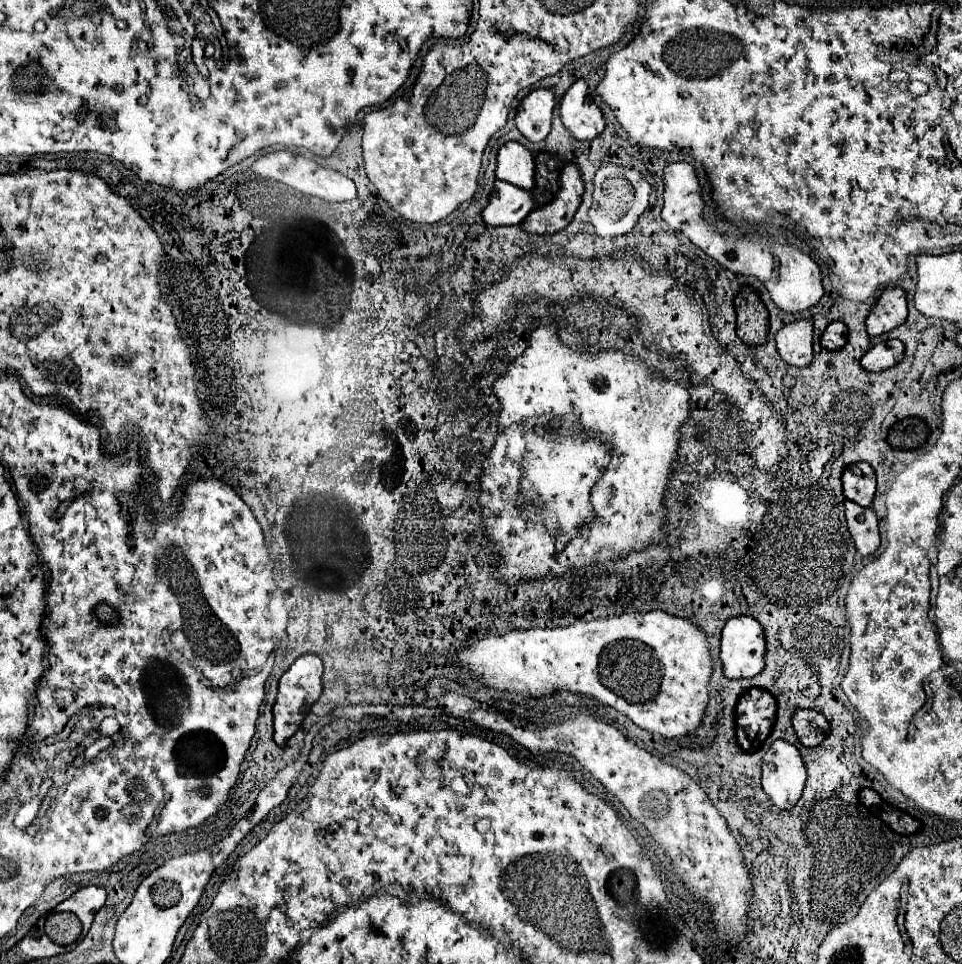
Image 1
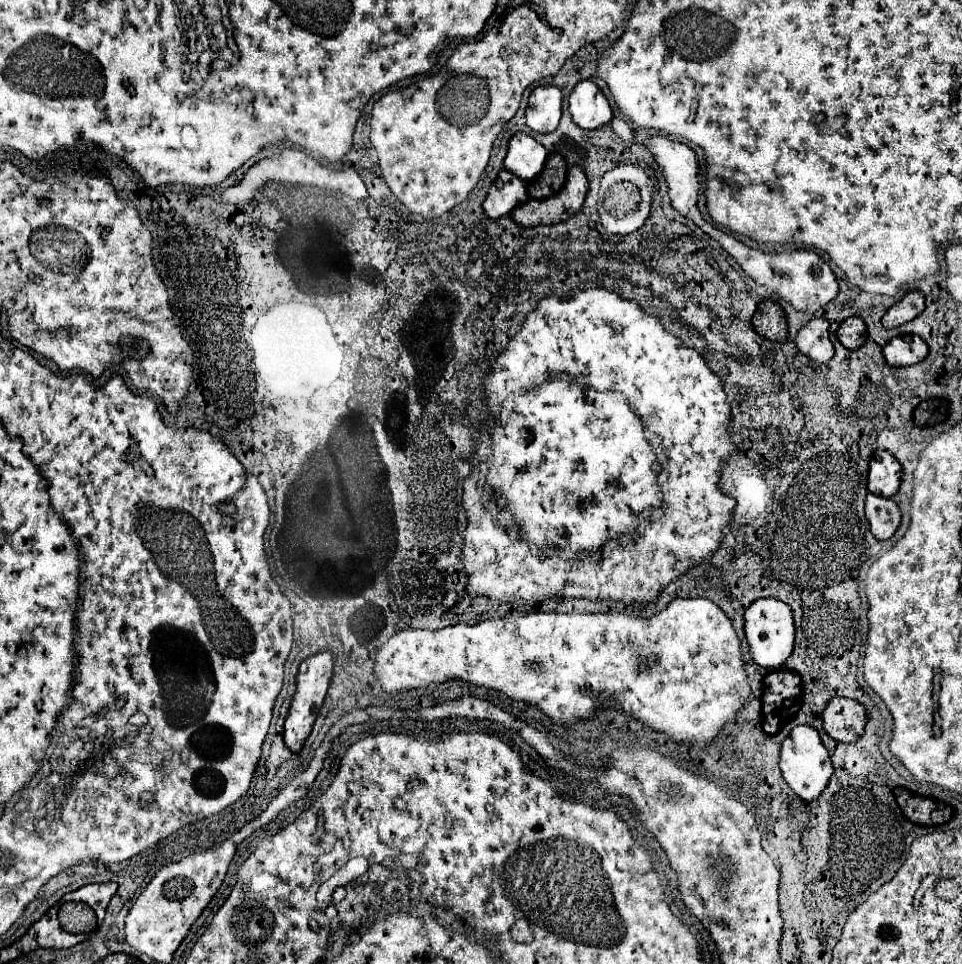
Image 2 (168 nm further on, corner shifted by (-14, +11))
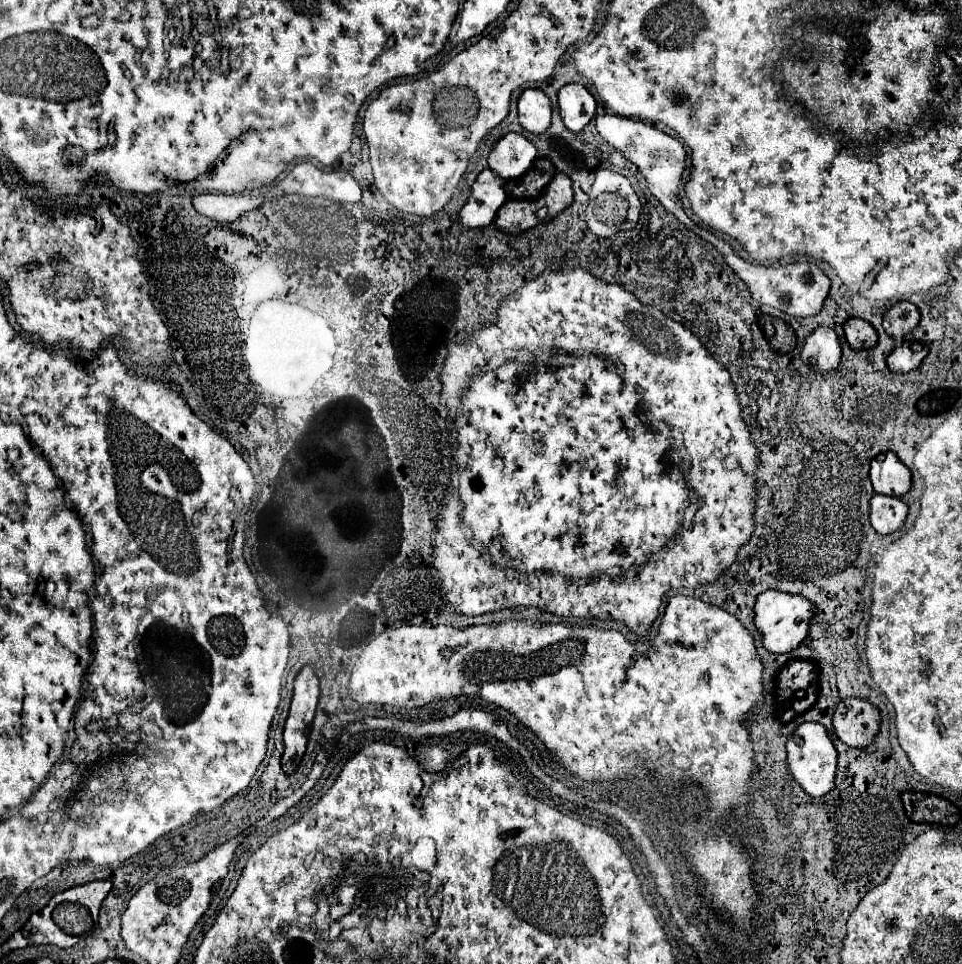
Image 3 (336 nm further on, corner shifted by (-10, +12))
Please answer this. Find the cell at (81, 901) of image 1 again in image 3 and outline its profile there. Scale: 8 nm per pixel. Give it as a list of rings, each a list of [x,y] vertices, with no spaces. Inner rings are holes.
[[[91,881],[91,883],[79,885],[79,887],[71,887],[55,897],[63,897],[63,901],[81,903],[81,905],[89,907],[89,911],[93,911],[93,919],[97,919],[101,903],[109,891],[111,891],[111,881]]]

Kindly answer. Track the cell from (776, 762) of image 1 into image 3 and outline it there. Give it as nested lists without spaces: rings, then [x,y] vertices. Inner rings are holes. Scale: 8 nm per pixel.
[[[803,723],[795,729],[795,733],[787,739],[787,763],[795,781],[803,787],[803,791],[811,797],[821,797],[833,789],[835,767],[837,767],[837,751],[827,735],[827,729],[819,723]]]

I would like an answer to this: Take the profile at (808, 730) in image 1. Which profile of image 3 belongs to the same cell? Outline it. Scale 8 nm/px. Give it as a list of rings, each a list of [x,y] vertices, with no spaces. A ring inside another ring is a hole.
[[[849,697],[833,713],[835,735],[849,747],[867,747],[879,731],[879,709],[865,699]]]

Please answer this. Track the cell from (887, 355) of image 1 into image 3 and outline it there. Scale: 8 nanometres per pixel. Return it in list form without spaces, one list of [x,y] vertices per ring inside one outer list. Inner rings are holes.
[[[903,341],[887,357],[887,367],[891,371],[897,371],[897,373],[913,371],[913,369],[917,369],[921,365],[927,351],[929,351],[929,347],[925,343],[921,343],[921,341]]]

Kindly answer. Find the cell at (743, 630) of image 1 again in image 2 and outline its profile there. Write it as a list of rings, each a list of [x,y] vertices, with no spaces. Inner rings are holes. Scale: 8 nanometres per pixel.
[[[761,598],[753,602],[745,612],[745,636],[753,654],[753,660],[765,668],[781,668],[795,646],[795,626],[791,608],[777,598]]]

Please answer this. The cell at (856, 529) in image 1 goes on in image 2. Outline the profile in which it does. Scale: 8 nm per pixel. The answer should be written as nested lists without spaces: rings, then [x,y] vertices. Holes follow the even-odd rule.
[[[869,494],[865,500],[865,514],[877,540],[889,540],[901,524],[901,510],[891,498]]]

